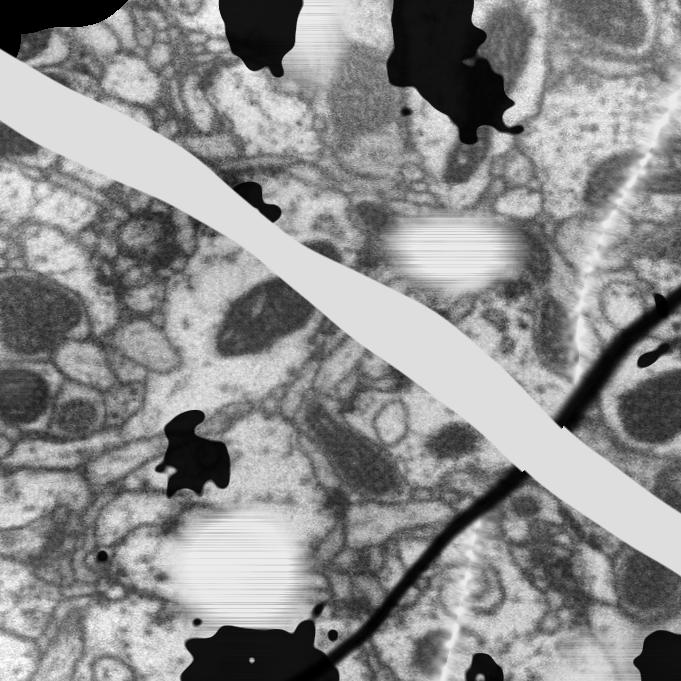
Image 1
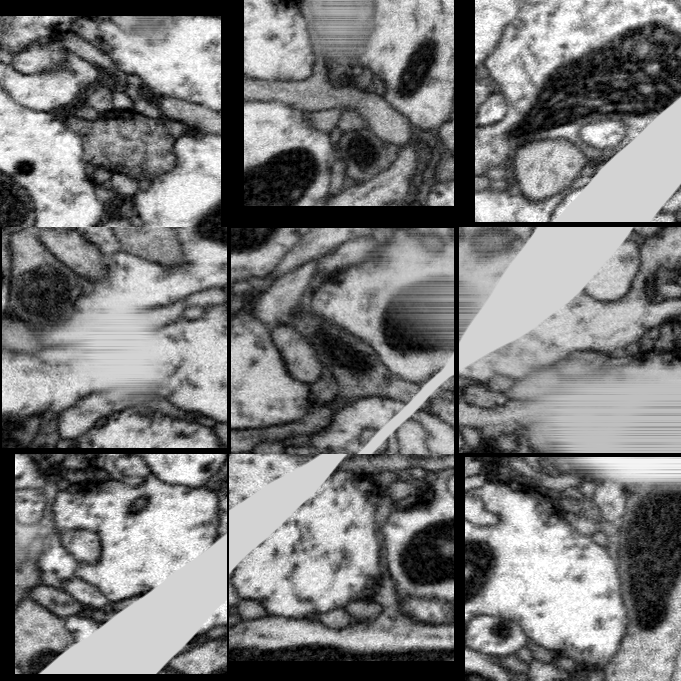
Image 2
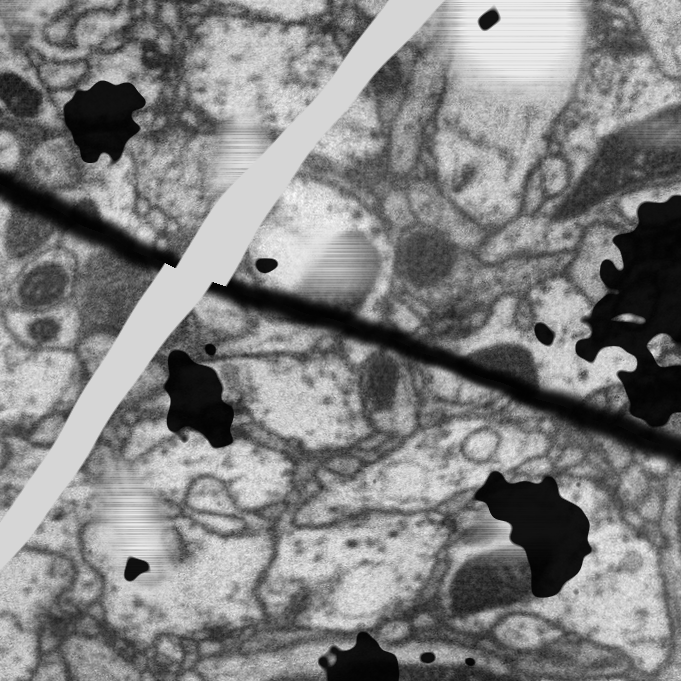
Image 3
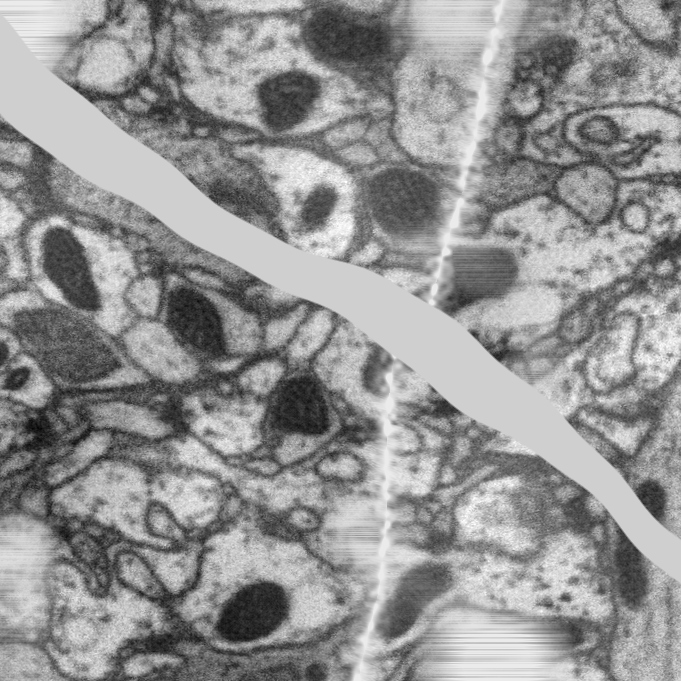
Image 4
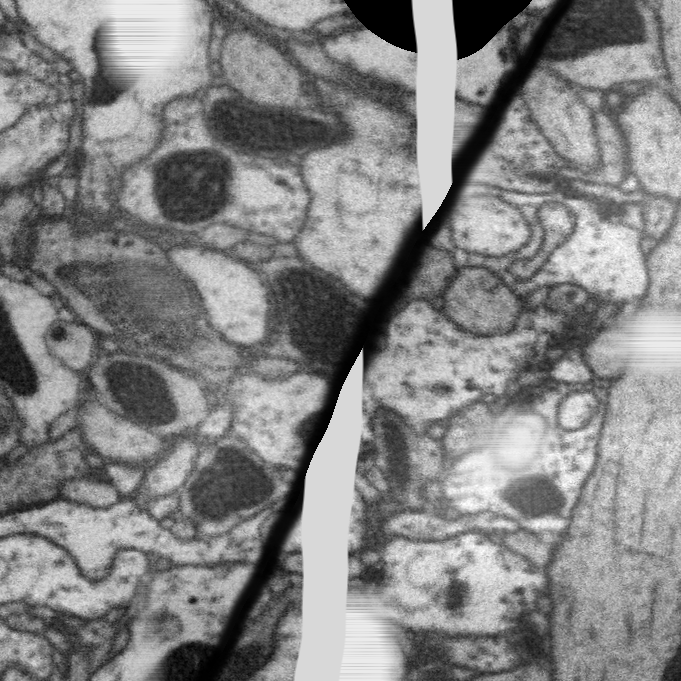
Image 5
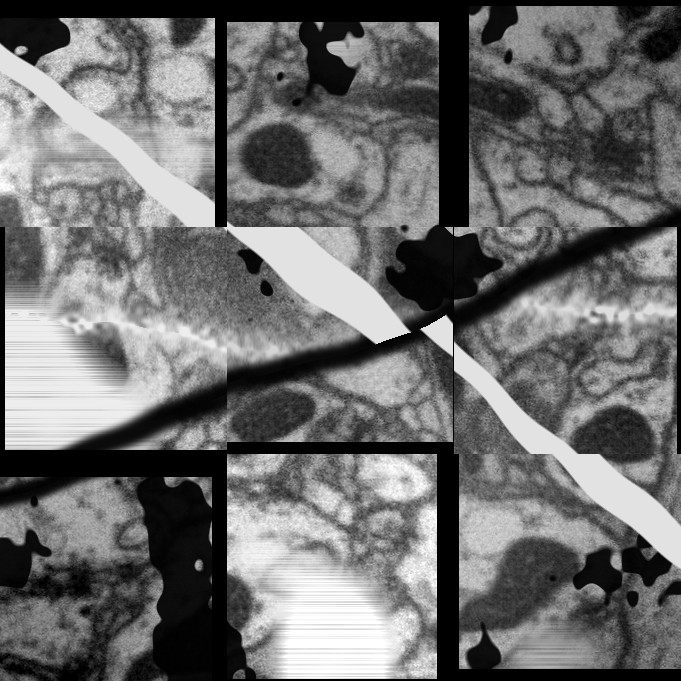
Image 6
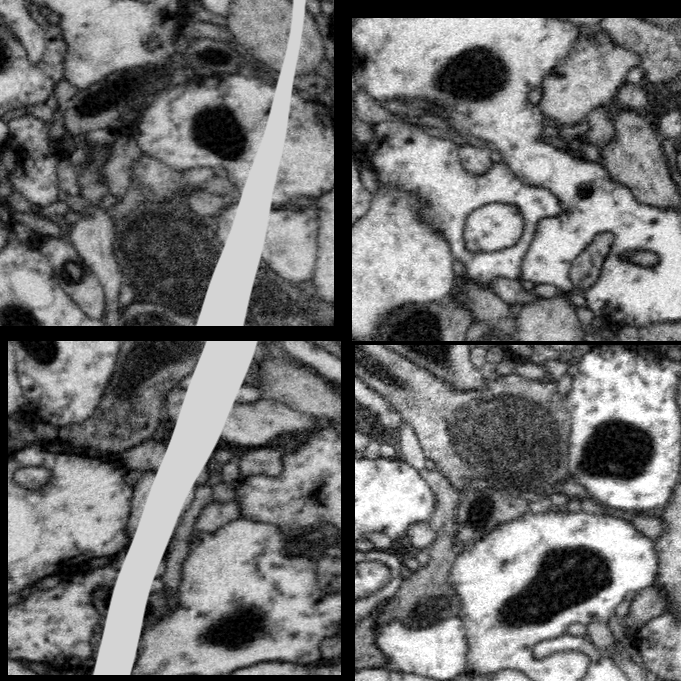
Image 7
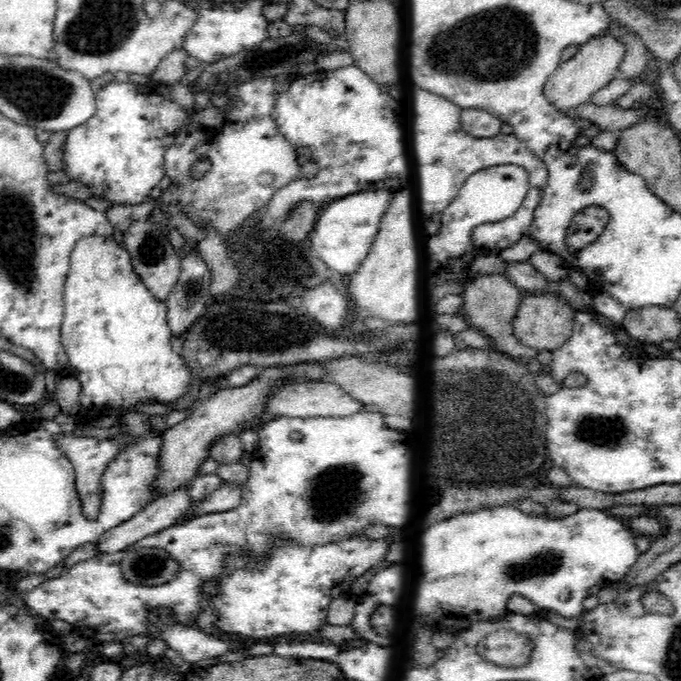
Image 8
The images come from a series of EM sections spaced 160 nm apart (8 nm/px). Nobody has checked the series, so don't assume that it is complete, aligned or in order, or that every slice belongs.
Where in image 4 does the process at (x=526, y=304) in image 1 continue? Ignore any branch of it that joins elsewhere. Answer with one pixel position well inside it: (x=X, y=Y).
(x=475, y=297)

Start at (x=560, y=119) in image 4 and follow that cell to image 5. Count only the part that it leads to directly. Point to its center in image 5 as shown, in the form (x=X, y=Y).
(x=503, y=150)

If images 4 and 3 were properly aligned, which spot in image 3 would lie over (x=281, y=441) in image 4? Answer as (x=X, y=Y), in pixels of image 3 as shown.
(x=355, y=434)

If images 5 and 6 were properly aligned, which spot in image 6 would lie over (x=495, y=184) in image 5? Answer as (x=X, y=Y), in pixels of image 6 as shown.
(x=609, y=190)

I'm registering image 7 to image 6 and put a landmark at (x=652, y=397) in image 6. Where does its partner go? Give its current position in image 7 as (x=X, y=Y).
(x=643, y=409)

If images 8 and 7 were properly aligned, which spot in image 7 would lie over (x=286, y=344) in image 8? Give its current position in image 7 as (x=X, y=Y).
(x=266, y=374)

